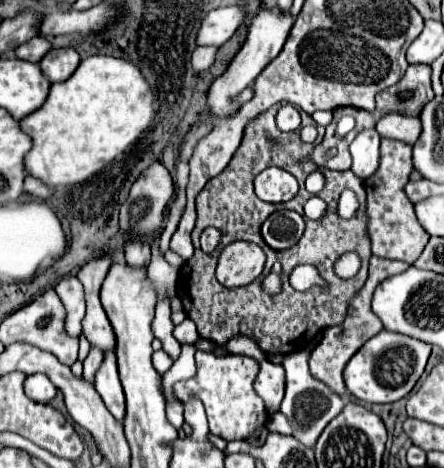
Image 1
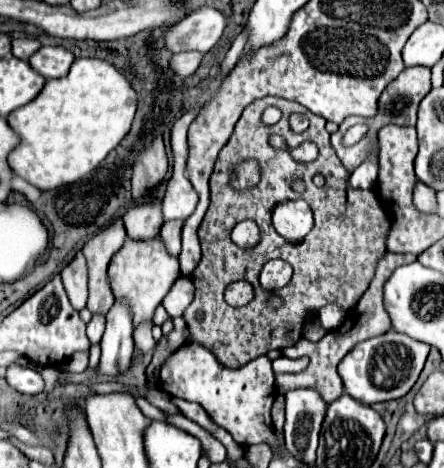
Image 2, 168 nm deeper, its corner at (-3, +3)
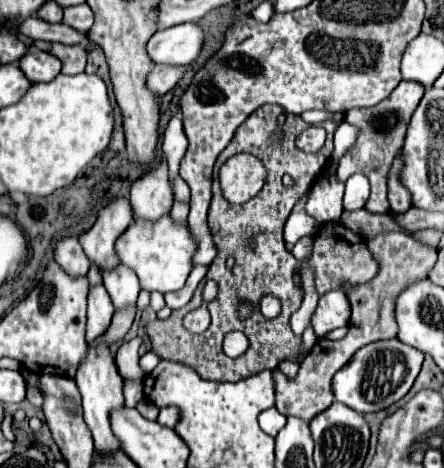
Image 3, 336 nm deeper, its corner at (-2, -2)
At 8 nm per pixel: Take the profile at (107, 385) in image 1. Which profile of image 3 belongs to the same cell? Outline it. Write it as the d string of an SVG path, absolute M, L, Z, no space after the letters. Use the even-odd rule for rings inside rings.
M117 265L111 271L105 271L103 285L107 287L107 291L113 299L113 305L119 309L127 307L127 305L135 305L139 289L141 289L135 271L125 265Z

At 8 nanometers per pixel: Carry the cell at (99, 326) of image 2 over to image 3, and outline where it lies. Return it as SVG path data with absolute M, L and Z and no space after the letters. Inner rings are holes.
M103 283L95 285L89 289L89 309L87 309L87 341L95 341L99 335L105 333L105 329L111 323L113 317L113 303L111 297L107 293L107 289L103 287Z

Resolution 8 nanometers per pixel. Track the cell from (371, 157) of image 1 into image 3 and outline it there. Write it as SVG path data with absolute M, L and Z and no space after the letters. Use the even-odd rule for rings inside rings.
M361 173L351 175L345 181L345 197L343 197L343 209L345 211L357 211L365 207L365 201L369 197L369 179Z

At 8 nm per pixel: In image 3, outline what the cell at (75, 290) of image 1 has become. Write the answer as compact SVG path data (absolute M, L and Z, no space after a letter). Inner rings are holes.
M63 237L55 245L55 261L69 273L69 275L83 275L89 271L89 257L85 255L83 247L79 245L77 237Z

